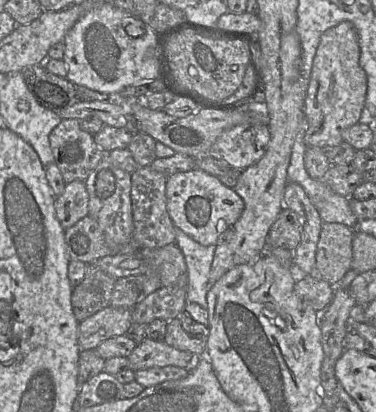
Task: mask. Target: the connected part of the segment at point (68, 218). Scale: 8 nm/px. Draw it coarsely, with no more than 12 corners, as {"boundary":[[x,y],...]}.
{"boundary":[[85,181],[66,184],[55,200],[64,230],[88,215]]}

